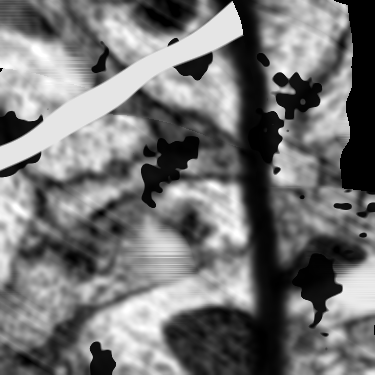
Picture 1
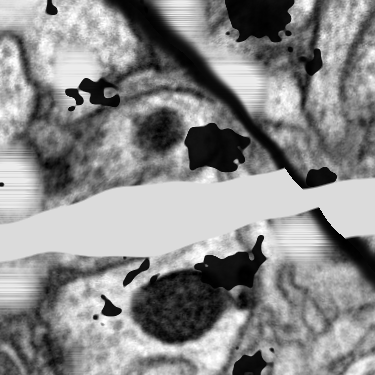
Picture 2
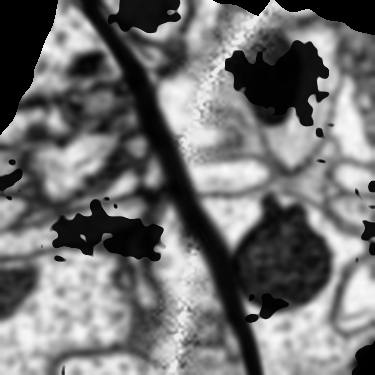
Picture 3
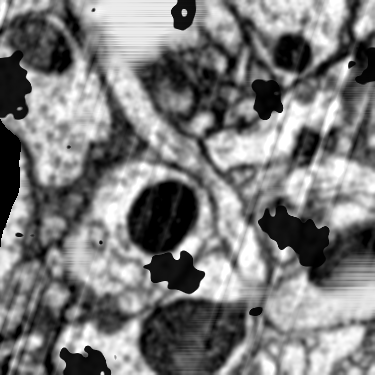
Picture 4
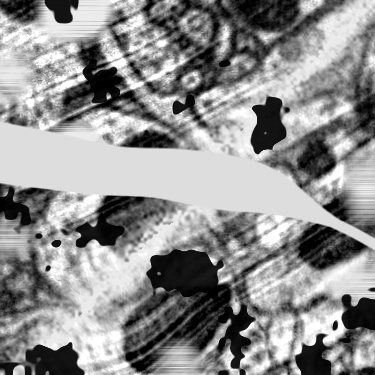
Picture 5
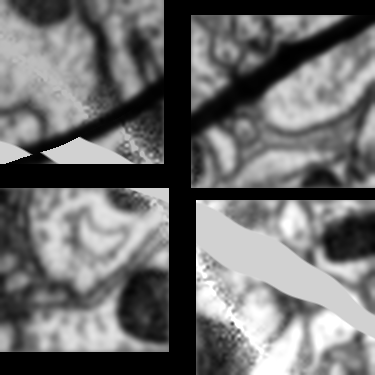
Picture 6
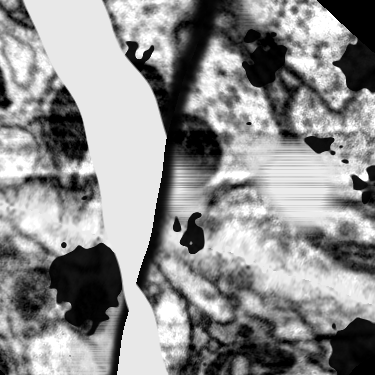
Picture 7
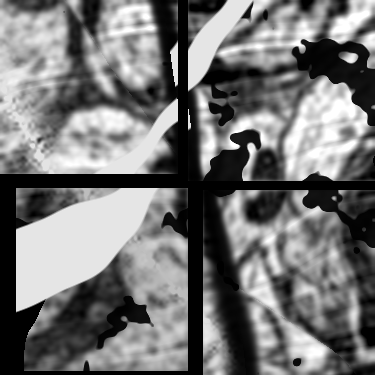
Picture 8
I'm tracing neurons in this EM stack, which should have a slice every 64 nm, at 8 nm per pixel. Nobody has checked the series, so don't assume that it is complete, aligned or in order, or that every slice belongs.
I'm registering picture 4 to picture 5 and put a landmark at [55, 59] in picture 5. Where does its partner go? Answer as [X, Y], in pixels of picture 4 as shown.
[71, 107]

